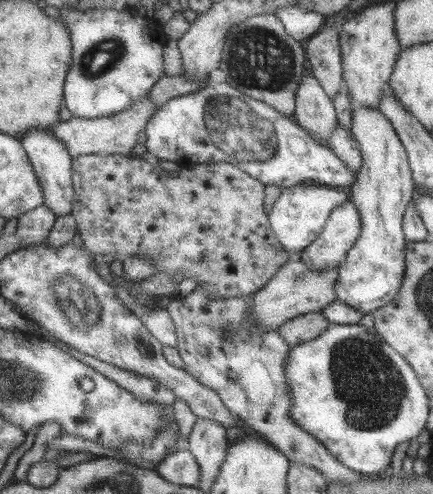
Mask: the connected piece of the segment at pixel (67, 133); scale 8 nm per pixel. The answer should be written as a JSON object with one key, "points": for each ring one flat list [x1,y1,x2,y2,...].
{"points":[[150,95,142,97,132,108,126,111,100,117,97,119,78,118,72,116,69,121,62,121,58,126,50,129,54,135,58,135,62,141,68,143,70,155,76,158,78,155,112,155,126,154,133,155,133,148,137,143,138,134,146,128,148,120,156,112,155,103,151,100]]}

